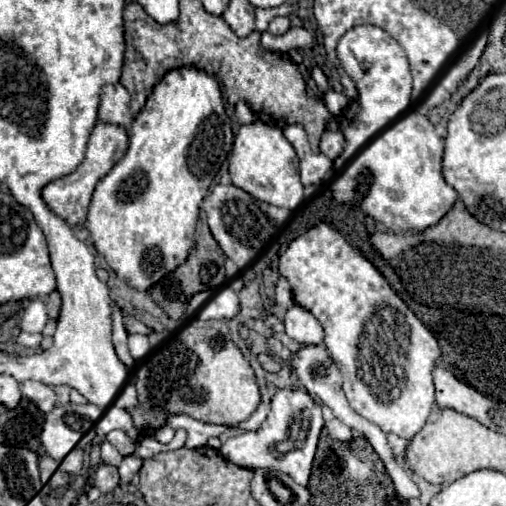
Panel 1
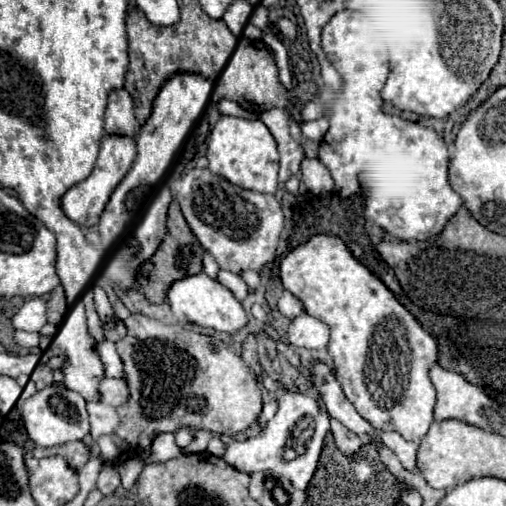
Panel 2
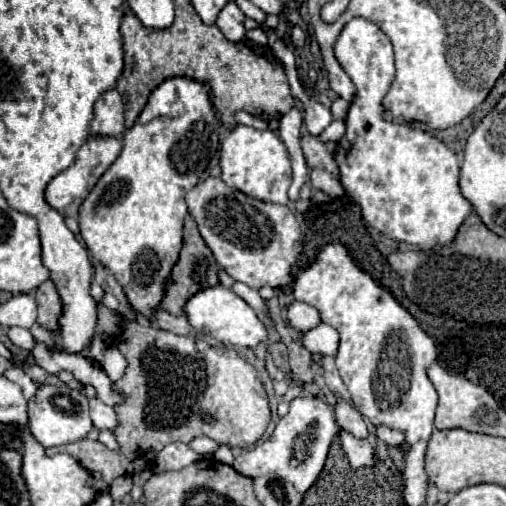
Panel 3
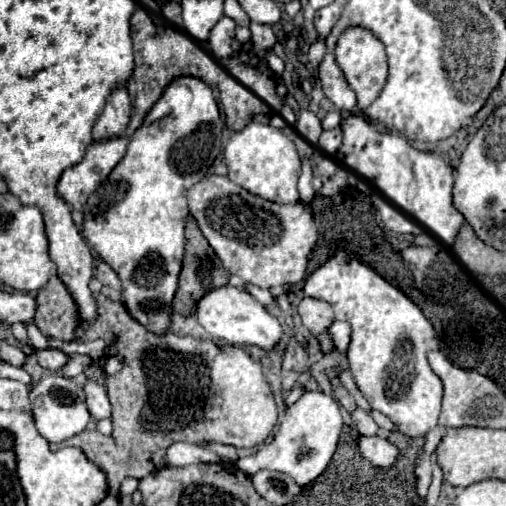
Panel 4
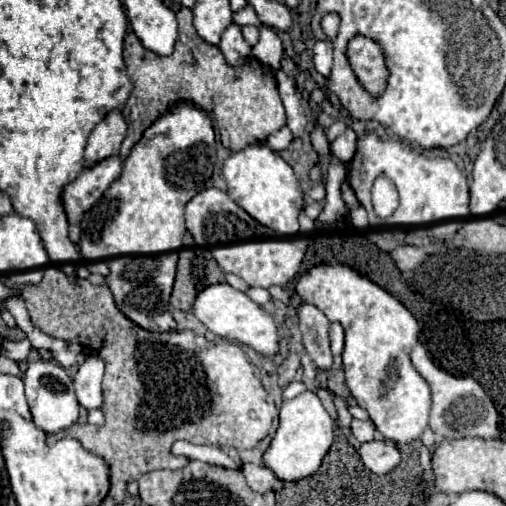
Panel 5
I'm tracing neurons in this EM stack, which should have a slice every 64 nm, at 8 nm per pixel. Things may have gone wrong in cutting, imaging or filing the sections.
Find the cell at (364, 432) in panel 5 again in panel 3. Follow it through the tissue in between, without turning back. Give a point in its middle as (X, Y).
(349, 418)

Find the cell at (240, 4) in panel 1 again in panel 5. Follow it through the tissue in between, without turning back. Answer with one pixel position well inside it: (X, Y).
(237, 52)

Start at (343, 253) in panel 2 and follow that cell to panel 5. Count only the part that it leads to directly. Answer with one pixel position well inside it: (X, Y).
(379, 335)

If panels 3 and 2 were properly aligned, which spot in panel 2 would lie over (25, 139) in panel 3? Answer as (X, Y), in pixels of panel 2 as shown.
(42, 149)

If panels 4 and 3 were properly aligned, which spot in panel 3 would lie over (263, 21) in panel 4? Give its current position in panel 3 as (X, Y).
(269, 15)

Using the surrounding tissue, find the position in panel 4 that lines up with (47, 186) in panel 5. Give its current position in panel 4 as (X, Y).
(53, 172)

